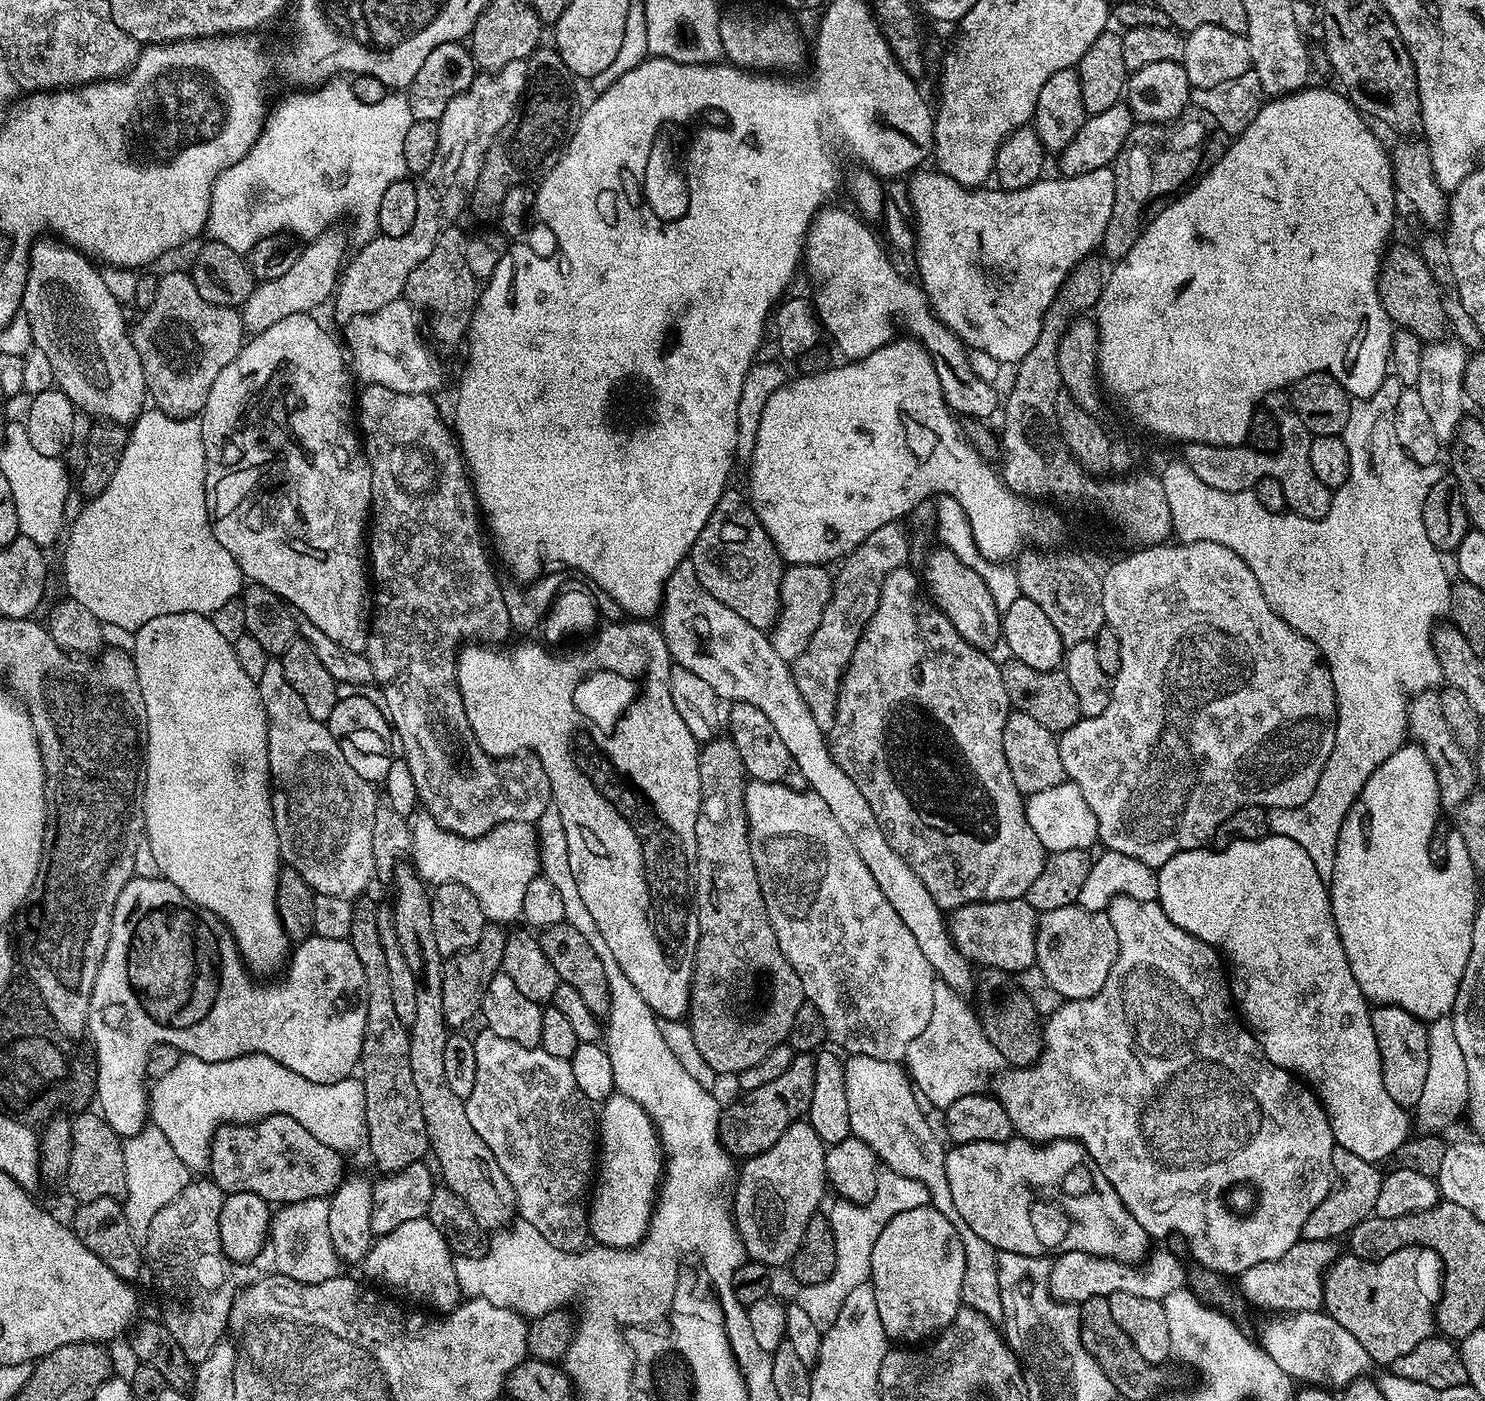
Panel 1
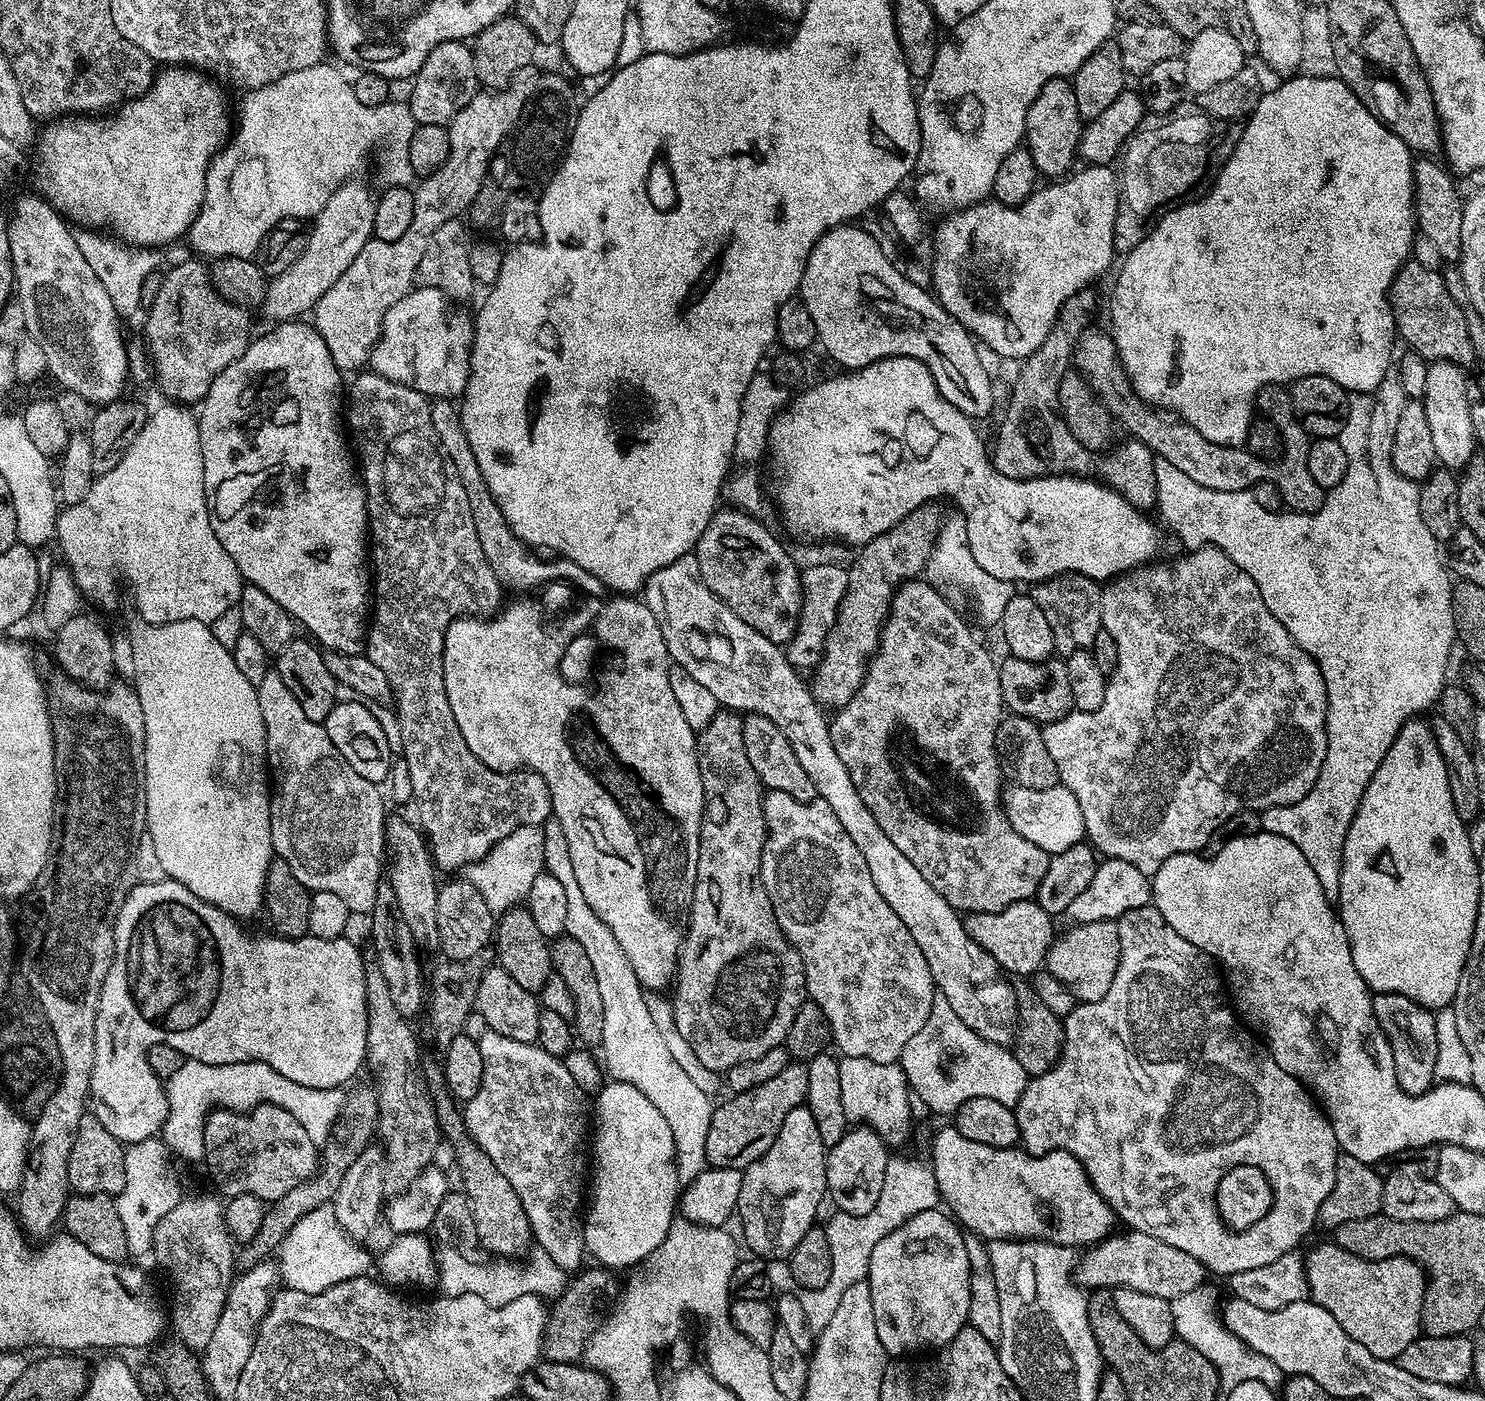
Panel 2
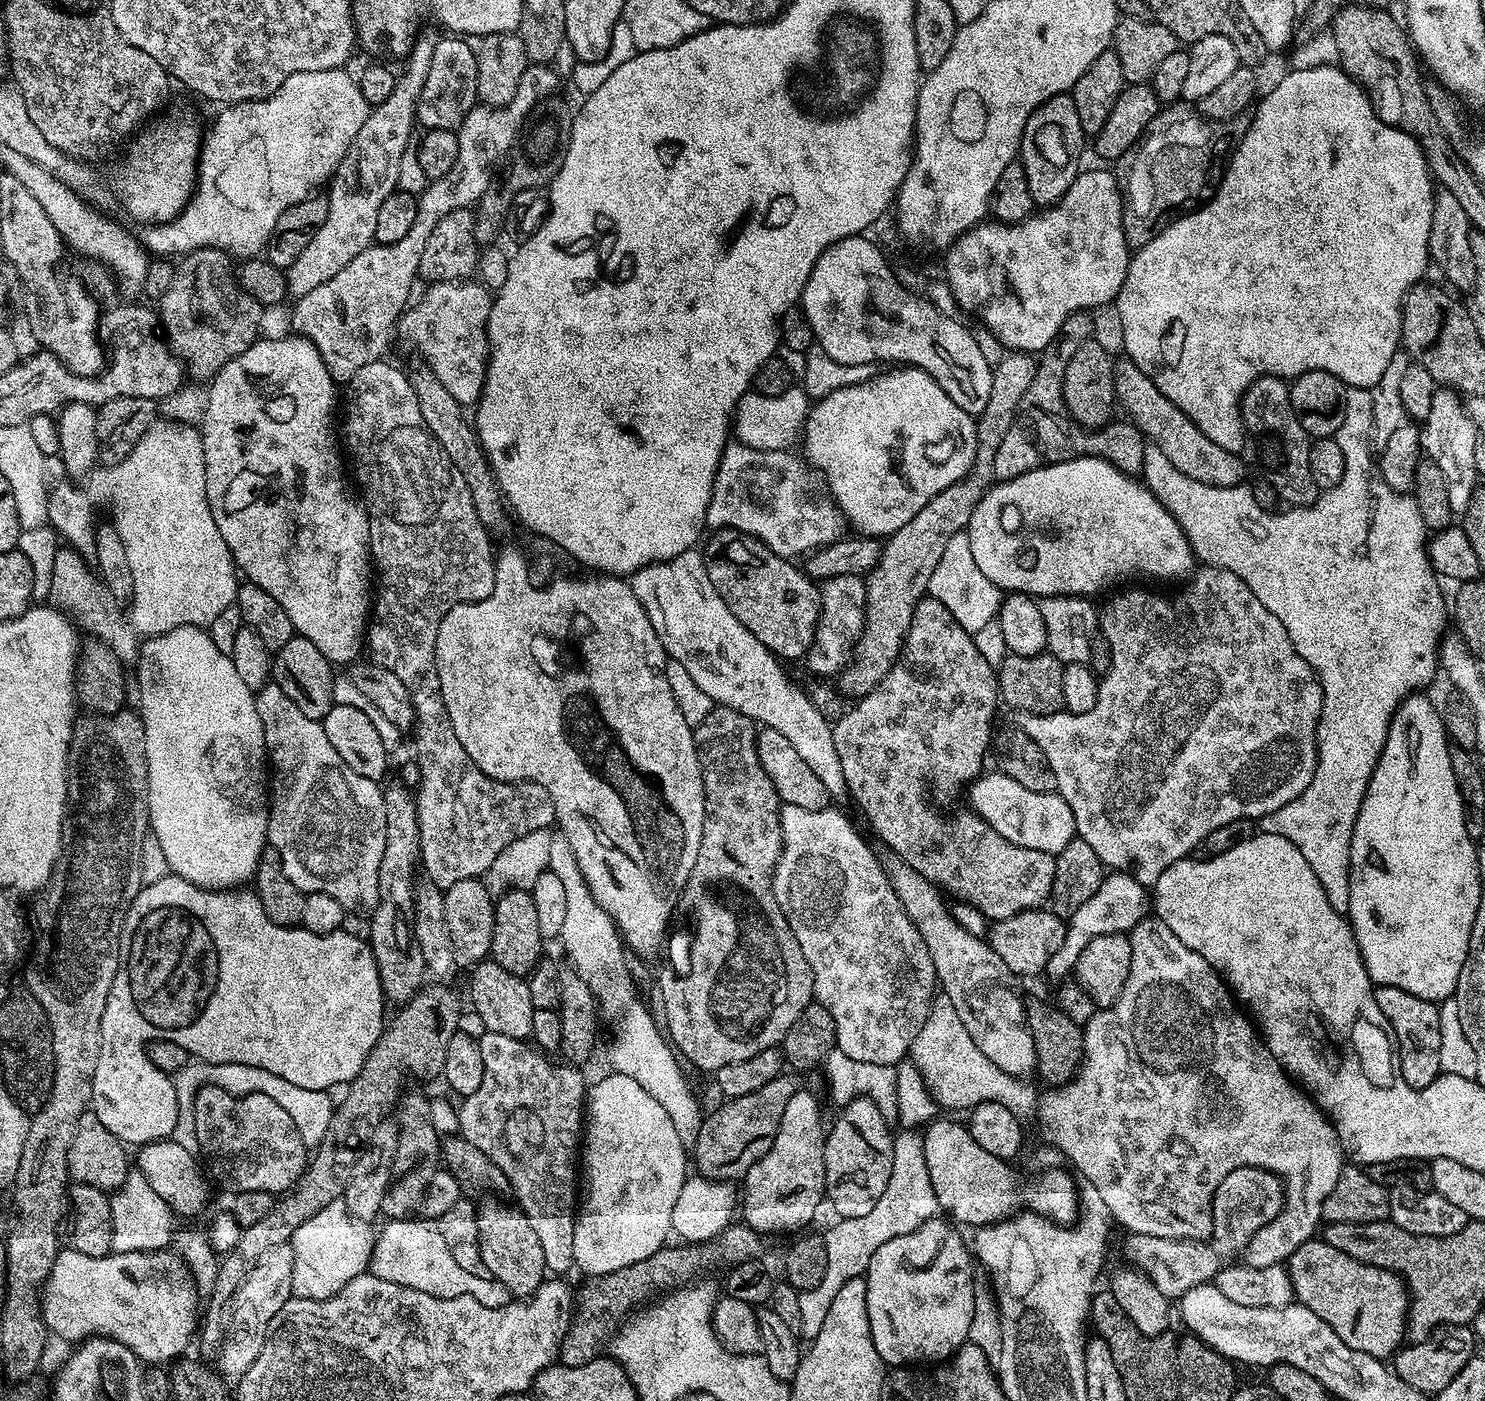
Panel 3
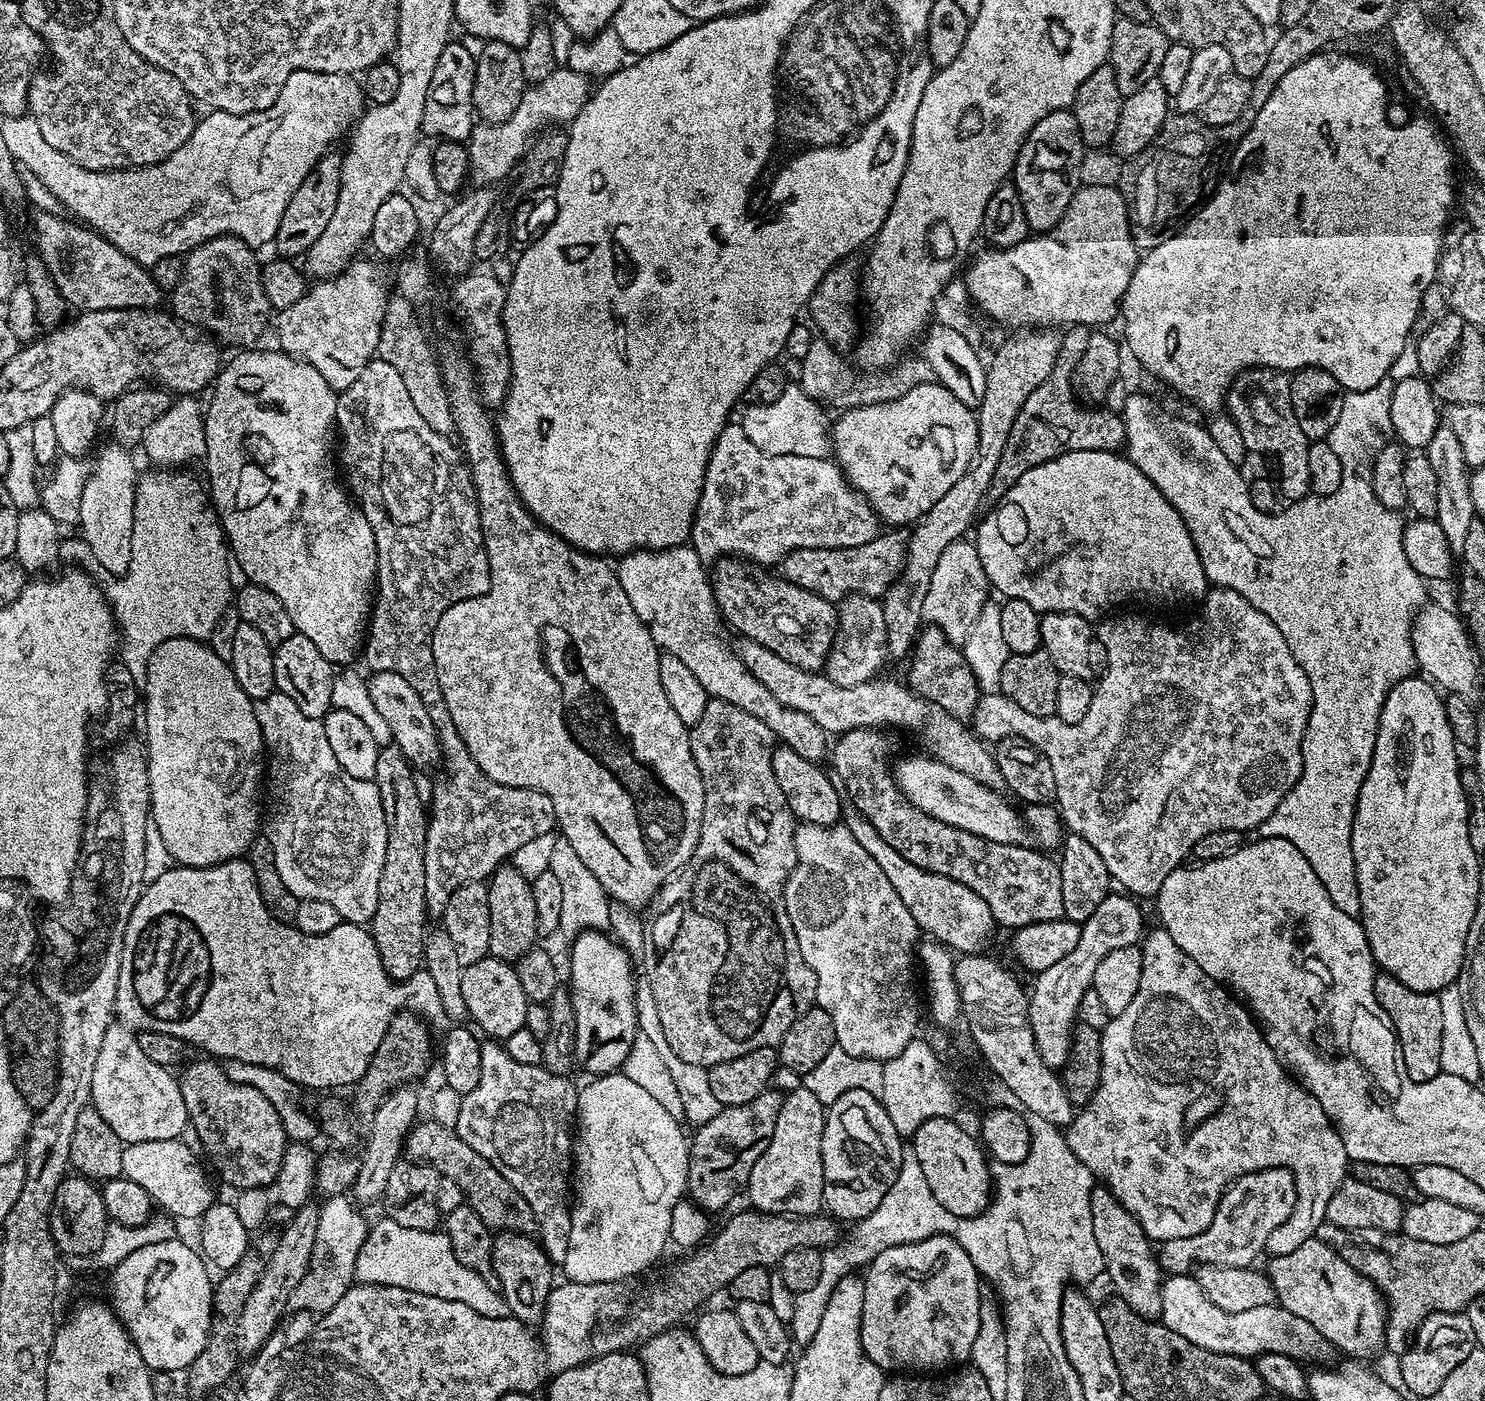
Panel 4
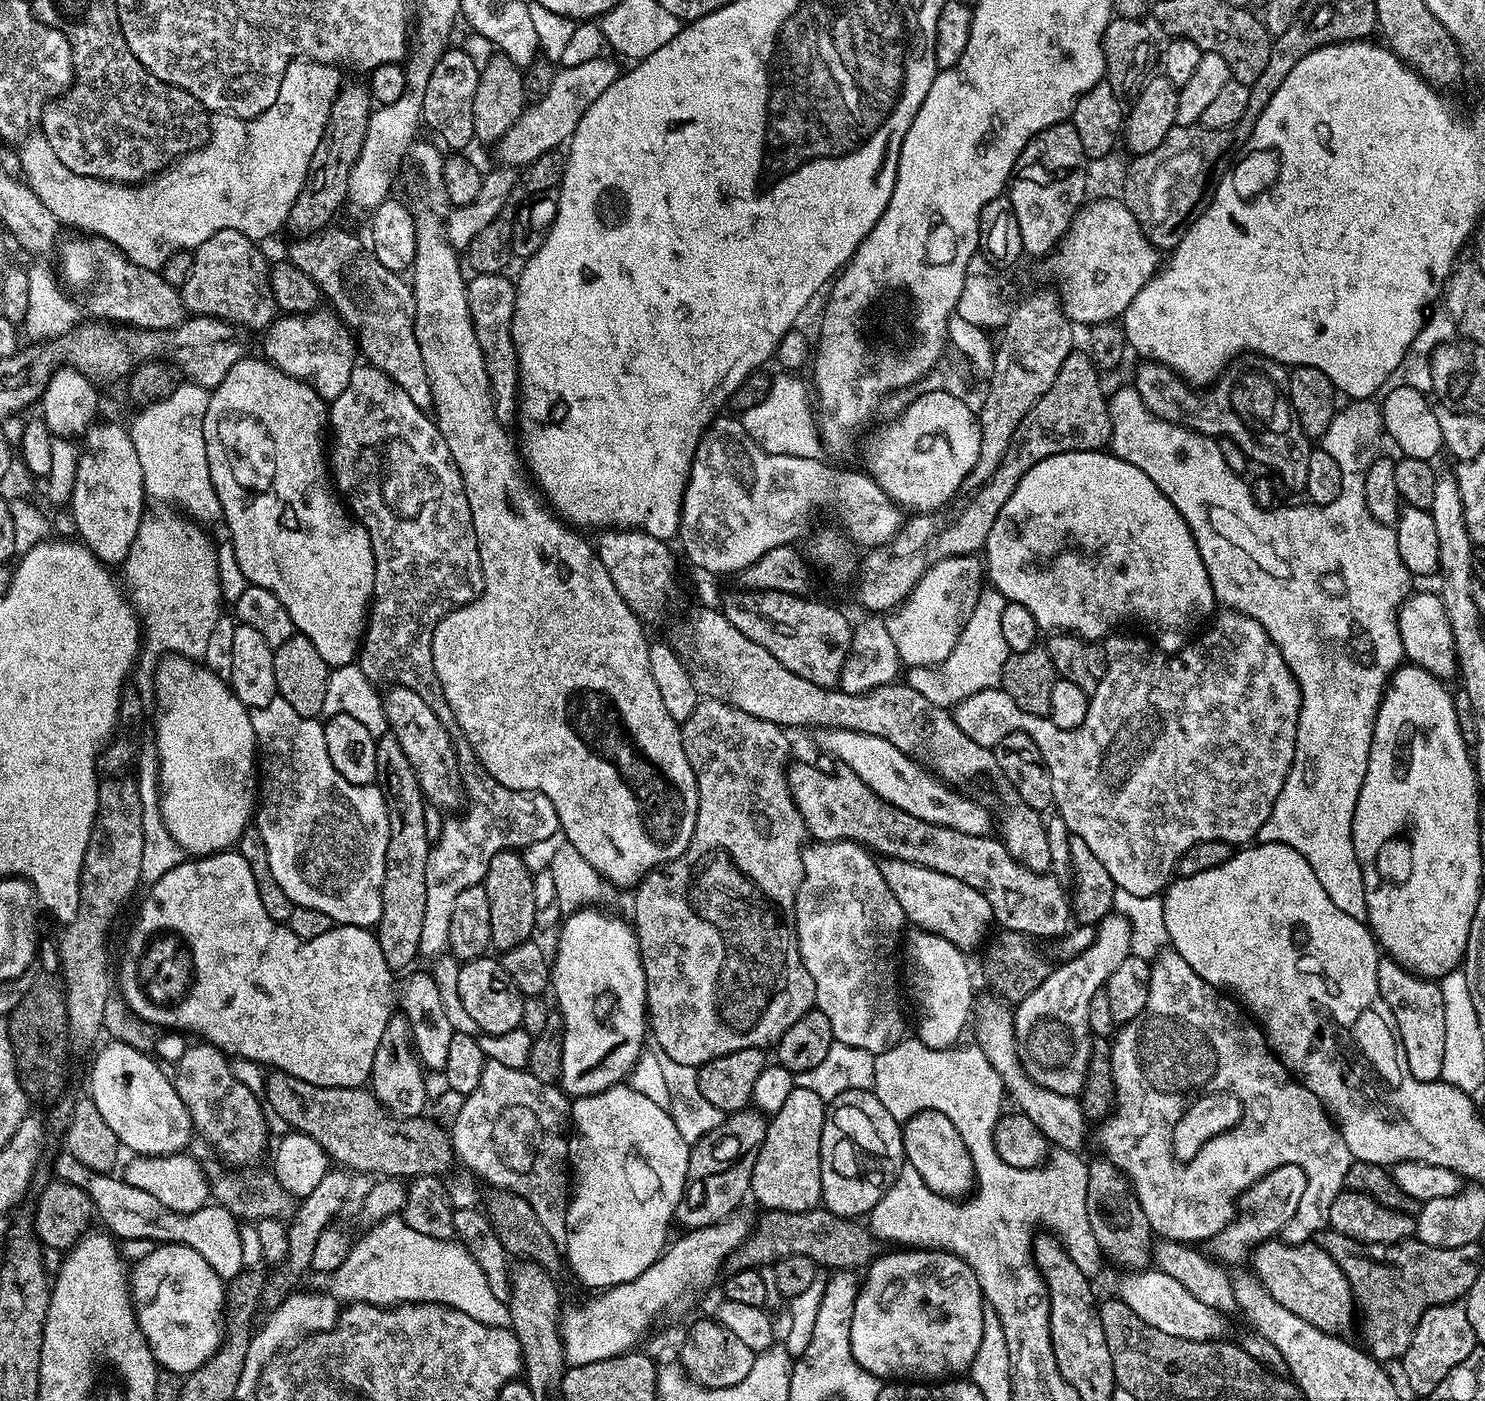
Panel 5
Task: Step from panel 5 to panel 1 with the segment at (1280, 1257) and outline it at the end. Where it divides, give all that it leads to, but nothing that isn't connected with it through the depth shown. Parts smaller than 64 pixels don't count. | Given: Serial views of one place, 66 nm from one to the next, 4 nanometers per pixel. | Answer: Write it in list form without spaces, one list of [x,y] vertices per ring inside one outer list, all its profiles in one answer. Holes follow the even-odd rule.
[[[1419,1247],[1403,1248],[1394,1250],[1394,1254],[1386,1254],[1386,1258],[1381,1260],[1359,1260],[1357,1256],[1351,1254],[1337,1255],[1336,1260],[1324,1273],[1324,1306],[1323,1311],[1334,1318],[1362,1346],[1368,1351],[1369,1361],[1376,1360],[1384,1366],[1391,1366],[1402,1354],[1410,1354],[1418,1342],[1422,1342],[1427,1336],[1434,1332],[1434,1304],[1424,1293],[1424,1288],[1420,1285],[1420,1280],[1416,1277],[1416,1263],[1422,1255]]]

